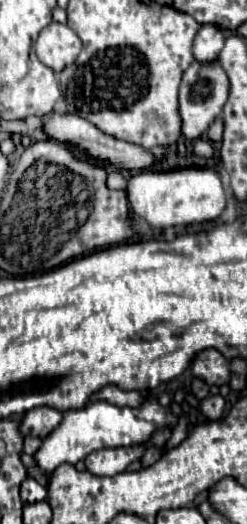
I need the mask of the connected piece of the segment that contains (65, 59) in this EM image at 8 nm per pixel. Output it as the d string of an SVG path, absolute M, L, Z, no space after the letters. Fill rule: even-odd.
M56 21L42 29L34 45L36 57L54 73L60 73L64 67L72 65L80 49L82 41L78 41L78 35L68 25Z

